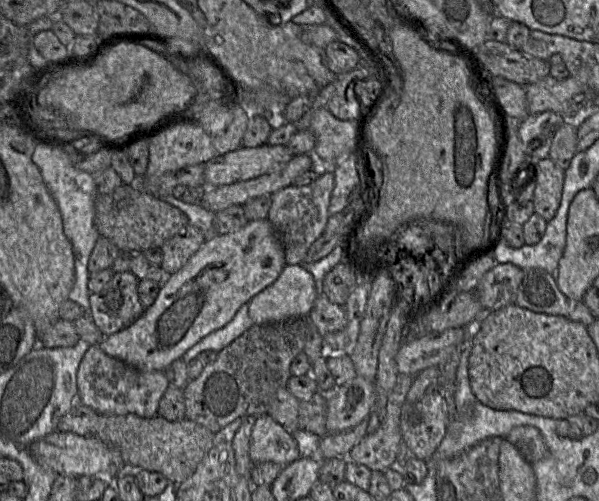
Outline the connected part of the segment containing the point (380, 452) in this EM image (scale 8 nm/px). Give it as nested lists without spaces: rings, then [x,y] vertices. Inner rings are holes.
[[[399,374],[396,385],[388,396],[385,416],[378,429],[367,434],[349,452],[347,458],[365,465],[371,471],[382,471],[396,467],[396,459],[402,441],[400,431],[401,407],[411,388],[414,376]]]

